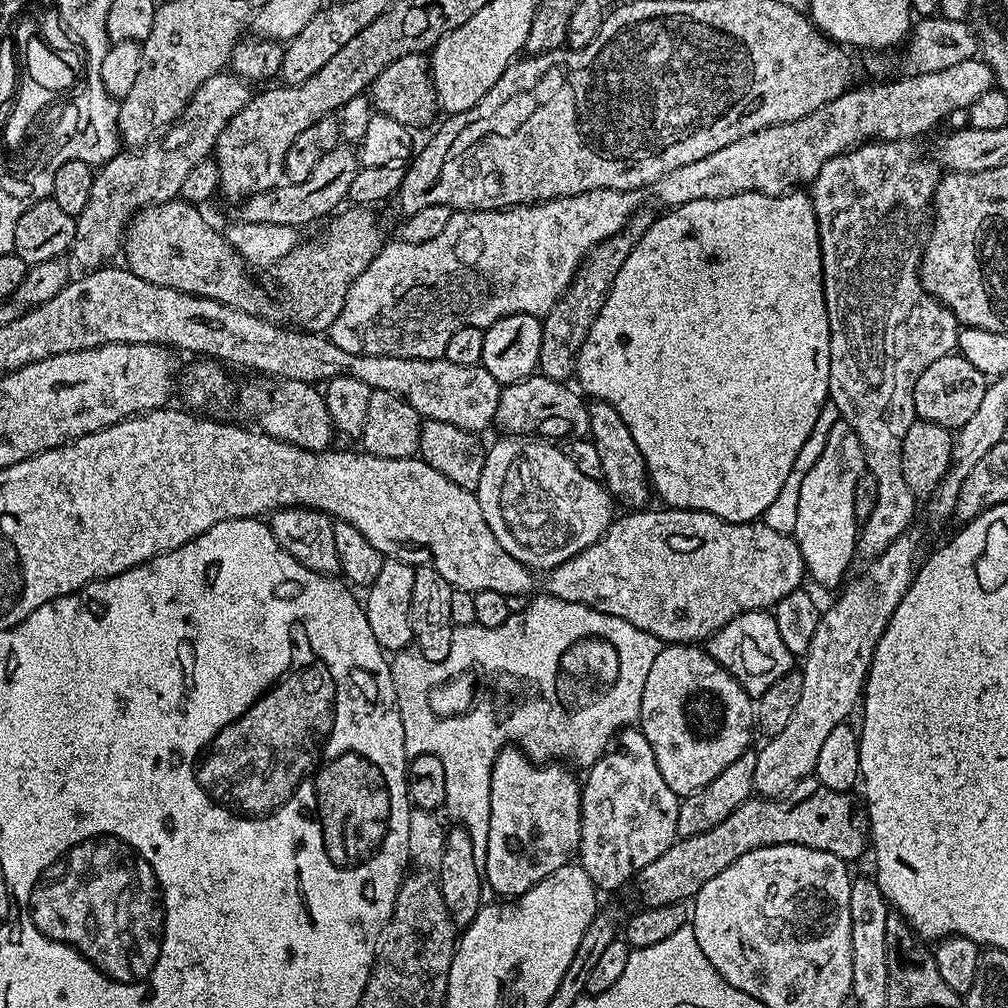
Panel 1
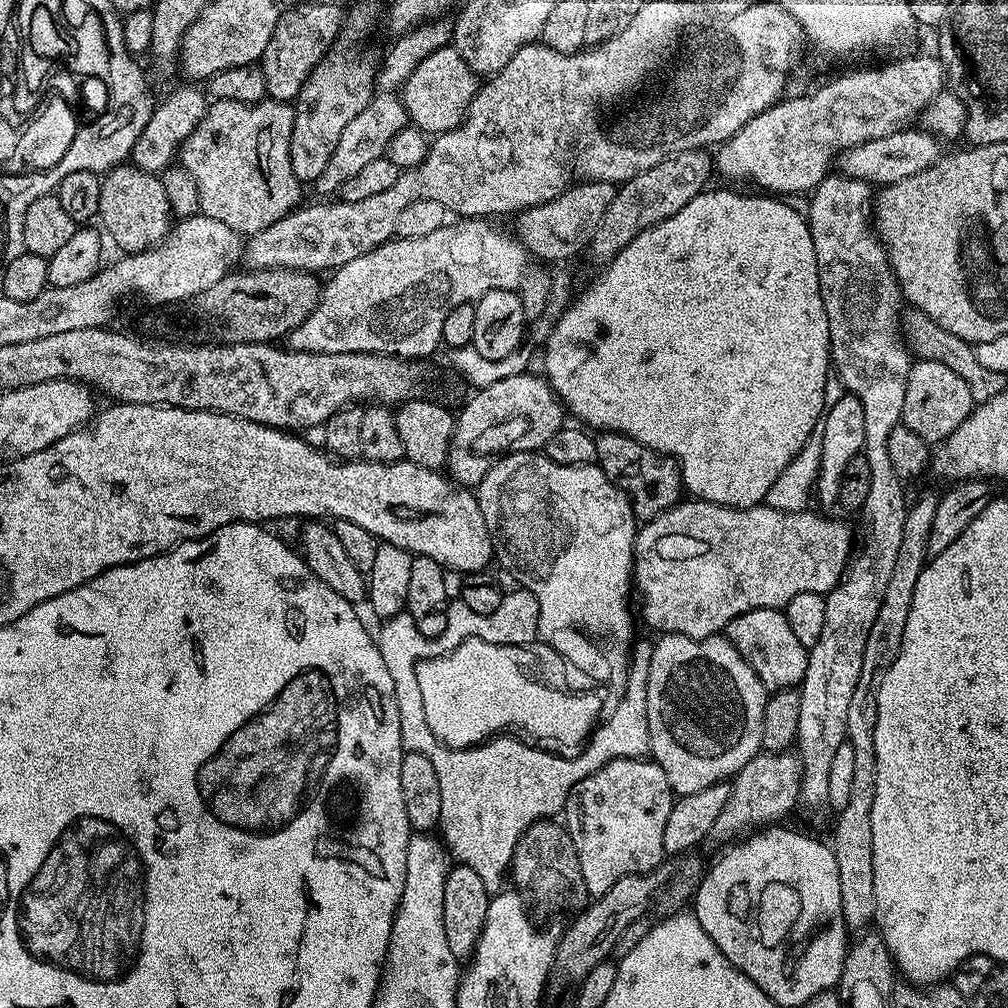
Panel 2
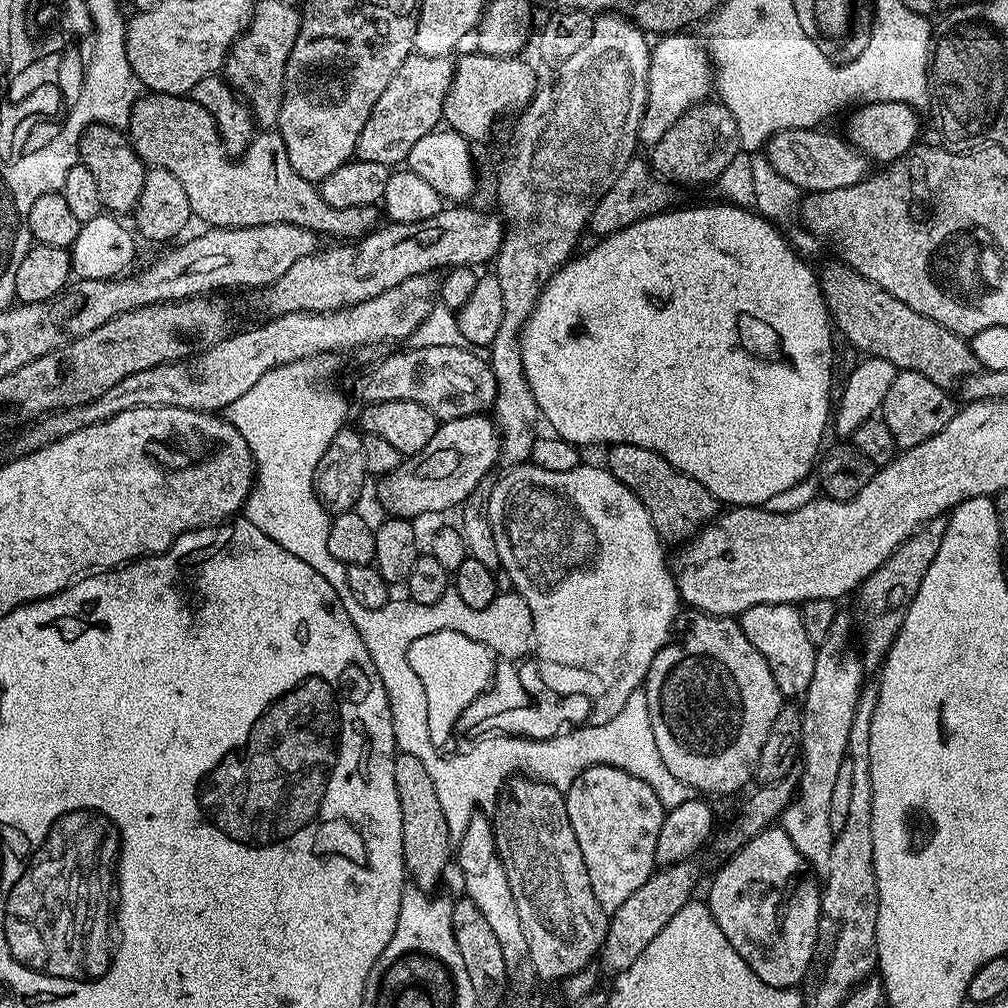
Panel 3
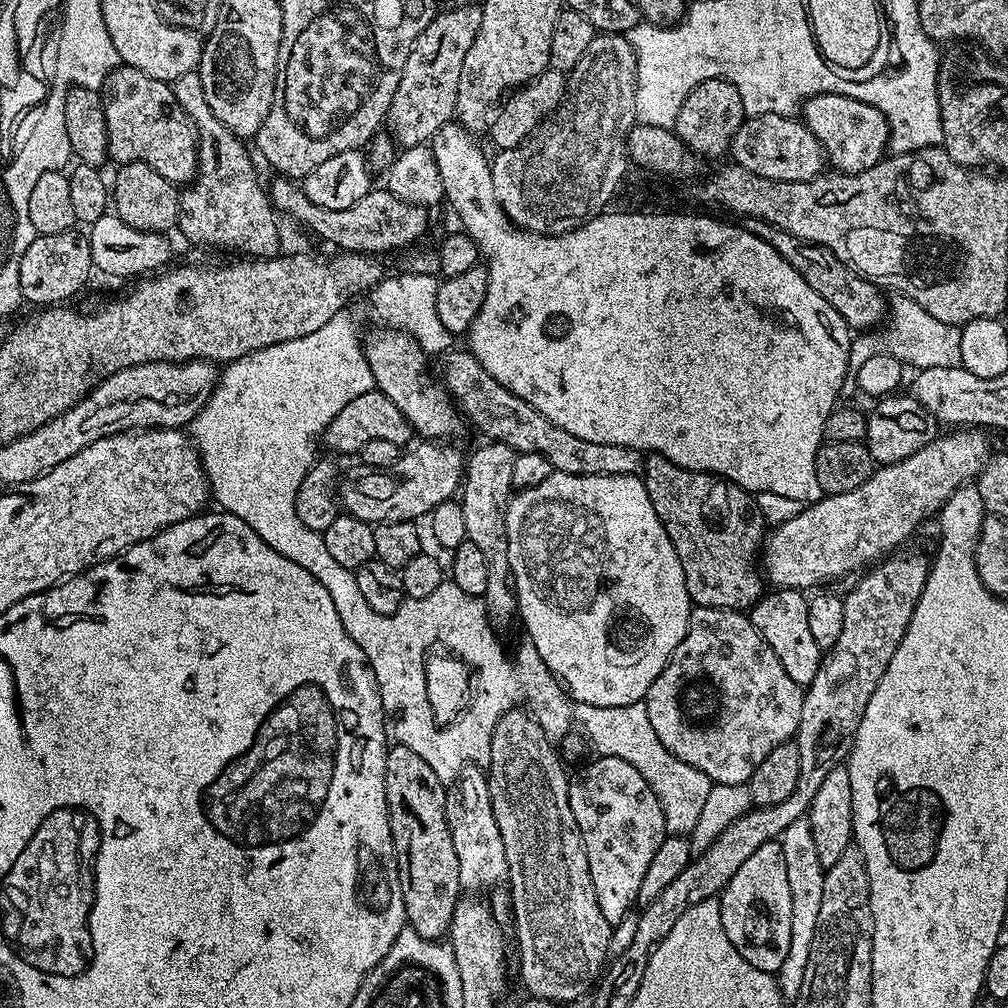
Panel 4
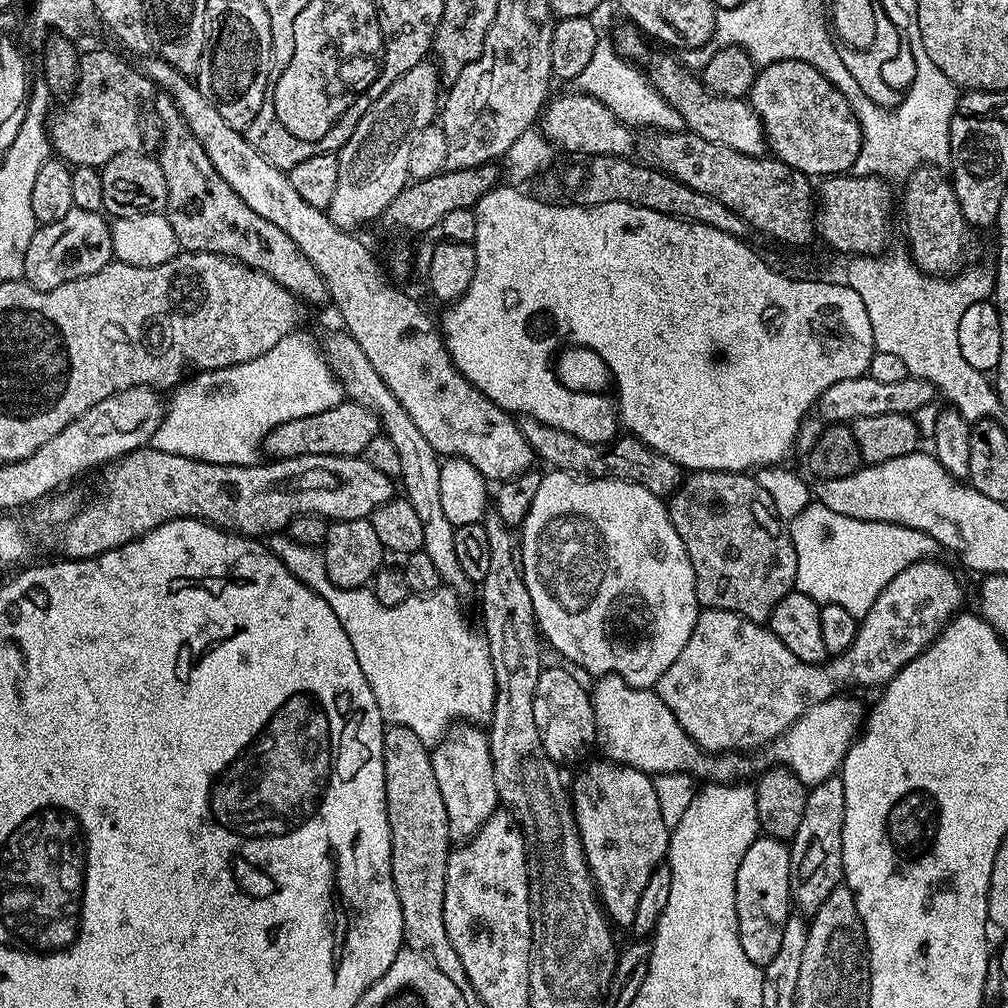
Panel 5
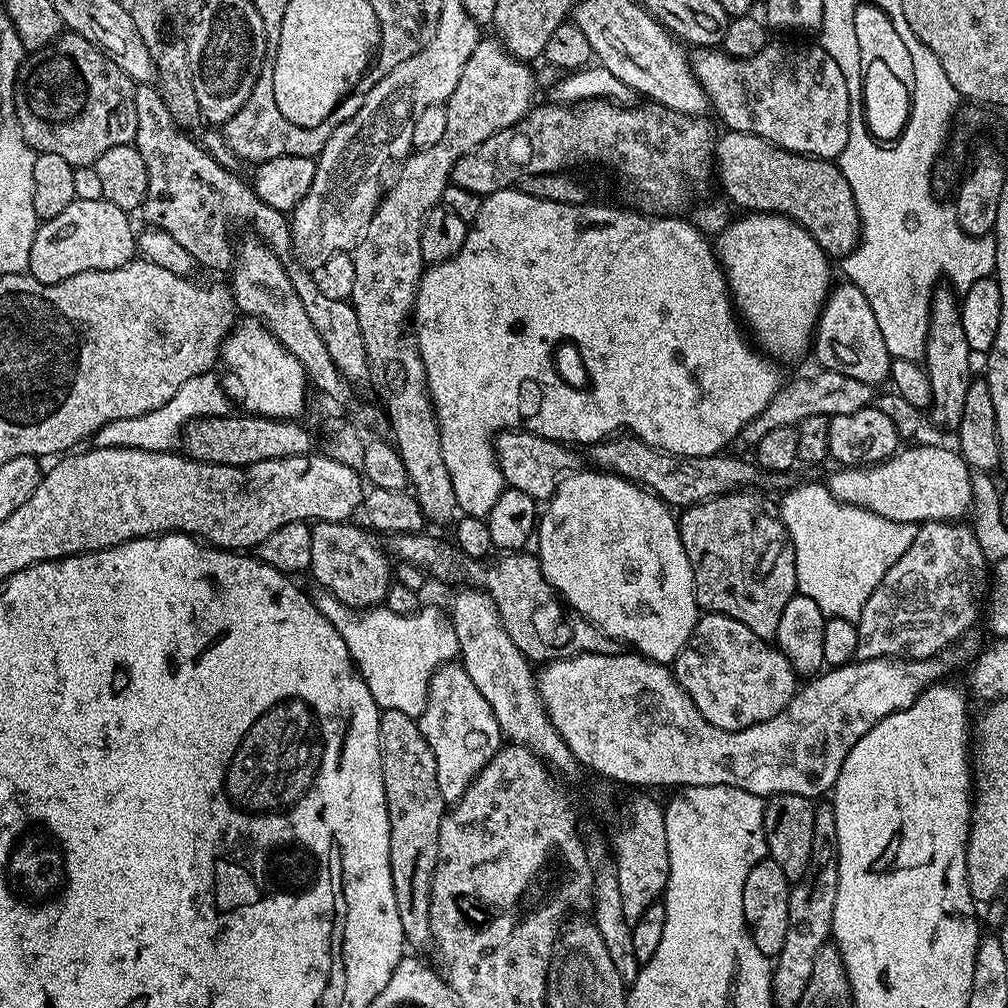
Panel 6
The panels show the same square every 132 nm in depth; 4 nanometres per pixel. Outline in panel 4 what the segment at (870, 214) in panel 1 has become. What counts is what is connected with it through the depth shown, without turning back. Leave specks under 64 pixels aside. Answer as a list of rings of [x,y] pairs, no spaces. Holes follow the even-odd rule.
[[[807,818],[786,826],[778,843],[786,858],[786,879],[790,881],[790,950],[775,977],[785,1001],[795,1002],[802,990],[802,978],[806,978],[806,962],[810,958],[810,942],[814,942],[814,929],[818,926],[826,870],[818,858],[814,834],[810,834]]]

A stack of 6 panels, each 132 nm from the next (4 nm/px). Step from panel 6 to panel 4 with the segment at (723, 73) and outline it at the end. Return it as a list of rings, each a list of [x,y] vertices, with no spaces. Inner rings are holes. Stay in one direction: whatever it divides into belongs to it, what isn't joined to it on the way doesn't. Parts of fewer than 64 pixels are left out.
[[[823,92],[817,96],[807,97],[803,101],[802,119],[814,138],[824,147],[824,154],[829,165],[832,164],[837,173],[853,176],[862,174],[862,170],[870,170],[880,160],[885,159],[888,152],[888,119],[874,106],[866,102],[858,102],[858,98],[850,98],[842,94]]]

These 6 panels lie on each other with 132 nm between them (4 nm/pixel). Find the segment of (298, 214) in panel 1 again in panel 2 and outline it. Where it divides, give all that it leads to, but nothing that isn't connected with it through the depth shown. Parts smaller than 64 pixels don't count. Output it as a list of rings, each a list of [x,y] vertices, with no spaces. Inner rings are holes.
[[[395,91],[381,92],[373,95],[372,101],[342,130],[338,138],[338,146],[334,146],[334,154],[330,154],[330,162],[326,162],[326,170],[314,181],[314,188],[321,192],[321,197],[337,193],[346,178],[354,178],[358,170],[362,170],[374,158],[385,155],[388,143],[409,123],[408,115],[404,109],[403,99]]]

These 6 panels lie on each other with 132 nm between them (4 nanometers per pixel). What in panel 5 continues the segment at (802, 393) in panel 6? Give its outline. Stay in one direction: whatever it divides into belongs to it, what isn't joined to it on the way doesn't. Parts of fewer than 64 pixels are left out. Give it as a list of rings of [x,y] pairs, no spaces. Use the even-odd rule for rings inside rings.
[[[867,374],[858,378],[842,378],[842,382],[834,382],[834,386],[830,386],[821,394],[818,401],[818,416],[824,422],[846,425],[851,425],[852,421],[858,418],[874,418],[874,414],[902,414],[903,416],[912,416],[927,409],[924,407],[931,402],[932,395],[934,396],[932,384],[925,380],[919,380],[916,376],[908,375],[906,378],[902,378],[902,382],[878,382],[878,378]]]

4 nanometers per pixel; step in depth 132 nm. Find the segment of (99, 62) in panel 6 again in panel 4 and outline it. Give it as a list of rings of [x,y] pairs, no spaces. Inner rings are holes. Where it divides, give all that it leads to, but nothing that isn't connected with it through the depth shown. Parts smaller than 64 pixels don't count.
[[[117,66],[108,74],[102,89],[108,154],[117,165],[142,162],[150,170],[158,170],[177,186],[187,186],[196,179],[198,145],[192,121],[178,106],[169,81],[150,78],[142,70]]]

